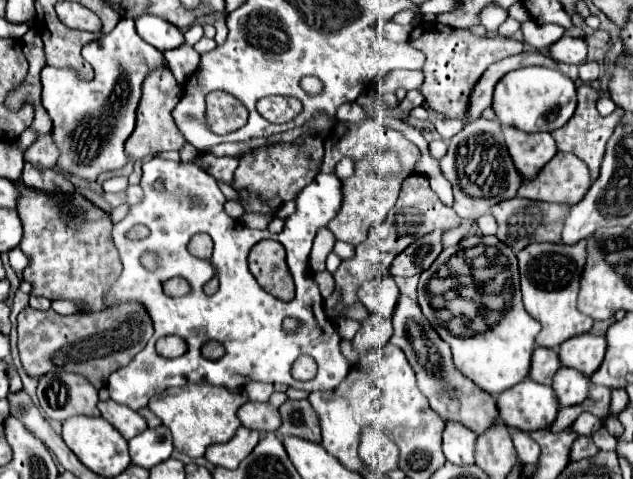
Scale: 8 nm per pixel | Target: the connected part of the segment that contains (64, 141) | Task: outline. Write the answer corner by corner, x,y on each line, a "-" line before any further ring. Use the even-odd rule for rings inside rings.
116,26
100,40
88,42
82,48
82,58
94,68
92,82
80,80
72,70
46,66
42,70
42,106
52,120
54,144
60,150
58,170
66,176
96,182
102,172
122,168
128,162
124,142
134,130
142,82
152,70
164,68
166,58
146,44
134,26
-
92,120
100,122
100,126
86,132
84,124

